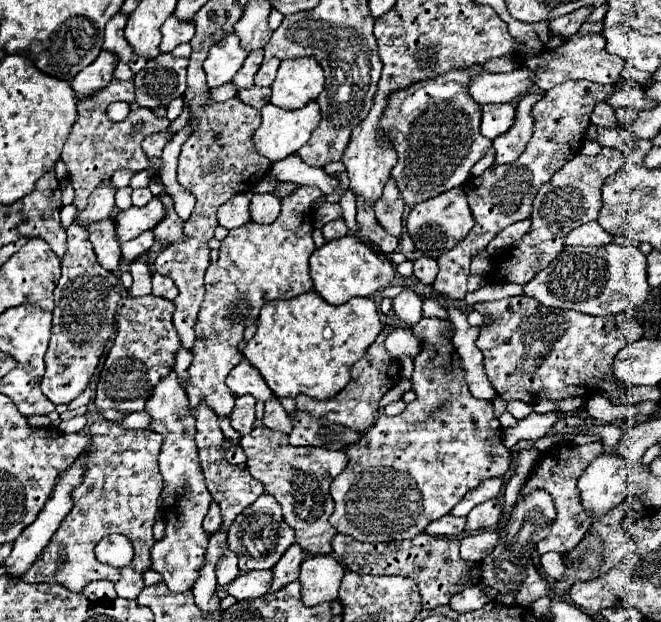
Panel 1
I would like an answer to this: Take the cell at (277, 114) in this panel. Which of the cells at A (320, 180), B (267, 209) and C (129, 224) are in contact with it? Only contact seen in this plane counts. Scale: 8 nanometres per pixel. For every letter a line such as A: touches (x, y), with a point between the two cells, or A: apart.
A: touches (284, 159)
B: apart
C: apart

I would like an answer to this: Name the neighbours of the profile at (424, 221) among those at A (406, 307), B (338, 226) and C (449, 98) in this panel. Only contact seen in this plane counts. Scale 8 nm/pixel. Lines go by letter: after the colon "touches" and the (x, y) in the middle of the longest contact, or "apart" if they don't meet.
A: apart
B: apart
C: touches (436, 195)

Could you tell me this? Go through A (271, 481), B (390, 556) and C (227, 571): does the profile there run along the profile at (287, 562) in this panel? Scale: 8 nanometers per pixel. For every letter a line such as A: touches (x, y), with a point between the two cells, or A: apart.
A: touches (300, 546)
B: apart
C: apart

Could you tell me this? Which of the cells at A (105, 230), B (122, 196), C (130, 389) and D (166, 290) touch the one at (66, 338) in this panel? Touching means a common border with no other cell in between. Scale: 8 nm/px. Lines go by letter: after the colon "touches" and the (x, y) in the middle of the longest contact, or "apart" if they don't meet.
A: touches (93, 246)
B: touches (114, 196)
C: touches (117, 314)
D: apart

